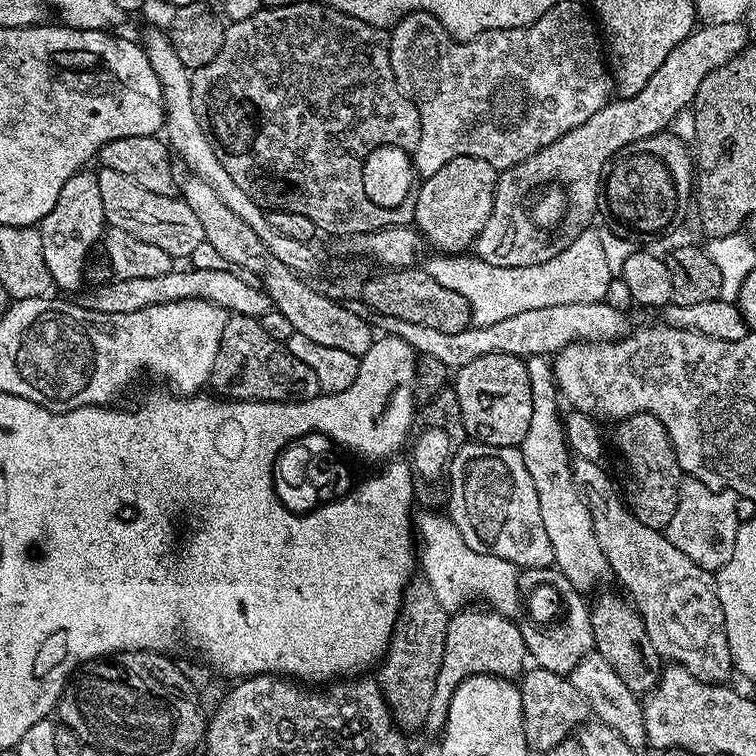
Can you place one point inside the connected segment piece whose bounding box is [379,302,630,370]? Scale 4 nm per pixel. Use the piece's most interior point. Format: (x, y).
(543, 332)

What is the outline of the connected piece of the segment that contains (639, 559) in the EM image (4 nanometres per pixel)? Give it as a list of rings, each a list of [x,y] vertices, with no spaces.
[[[575,457],[572,463],[572,474],[577,487],[584,497],[584,505],[590,510],[590,522],[594,522],[594,536],[606,554],[608,566],[613,577],[620,579],[620,584],[629,592],[631,603],[640,613],[646,626],[646,634],[650,634],[650,642],[654,650],[665,661],[681,664],[694,678],[707,684],[724,684],[728,675],[733,675],[734,665],[730,654],[730,642],[726,642],[726,622],[722,614],[722,606],[716,593],[716,577],[713,573],[702,570],[698,562],[690,562],[674,542],[668,540],[663,531],[642,526],[638,518],[616,496],[614,484],[602,464],[595,460]]]

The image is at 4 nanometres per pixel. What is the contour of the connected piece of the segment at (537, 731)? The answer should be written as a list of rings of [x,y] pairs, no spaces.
[[[532,666],[523,673],[518,687],[522,698],[526,742],[537,753],[546,754],[551,748],[557,748],[589,719],[586,698],[574,690],[568,676],[559,676],[545,668]]]

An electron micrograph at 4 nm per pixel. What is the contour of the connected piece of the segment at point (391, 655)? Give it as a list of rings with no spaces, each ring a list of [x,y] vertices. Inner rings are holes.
[[[424,578],[408,581],[404,600],[400,604],[400,616],[392,631],[392,640],[378,664],[380,691],[392,709],[397,728],[405,733],[416,734],[424,728],[424,719],[430,710],[430,698],[434,698],[434,682],[438,682],[438,666],[442,666],[442,650],[449,619],[450,613],[439,605],[430,582]]]

